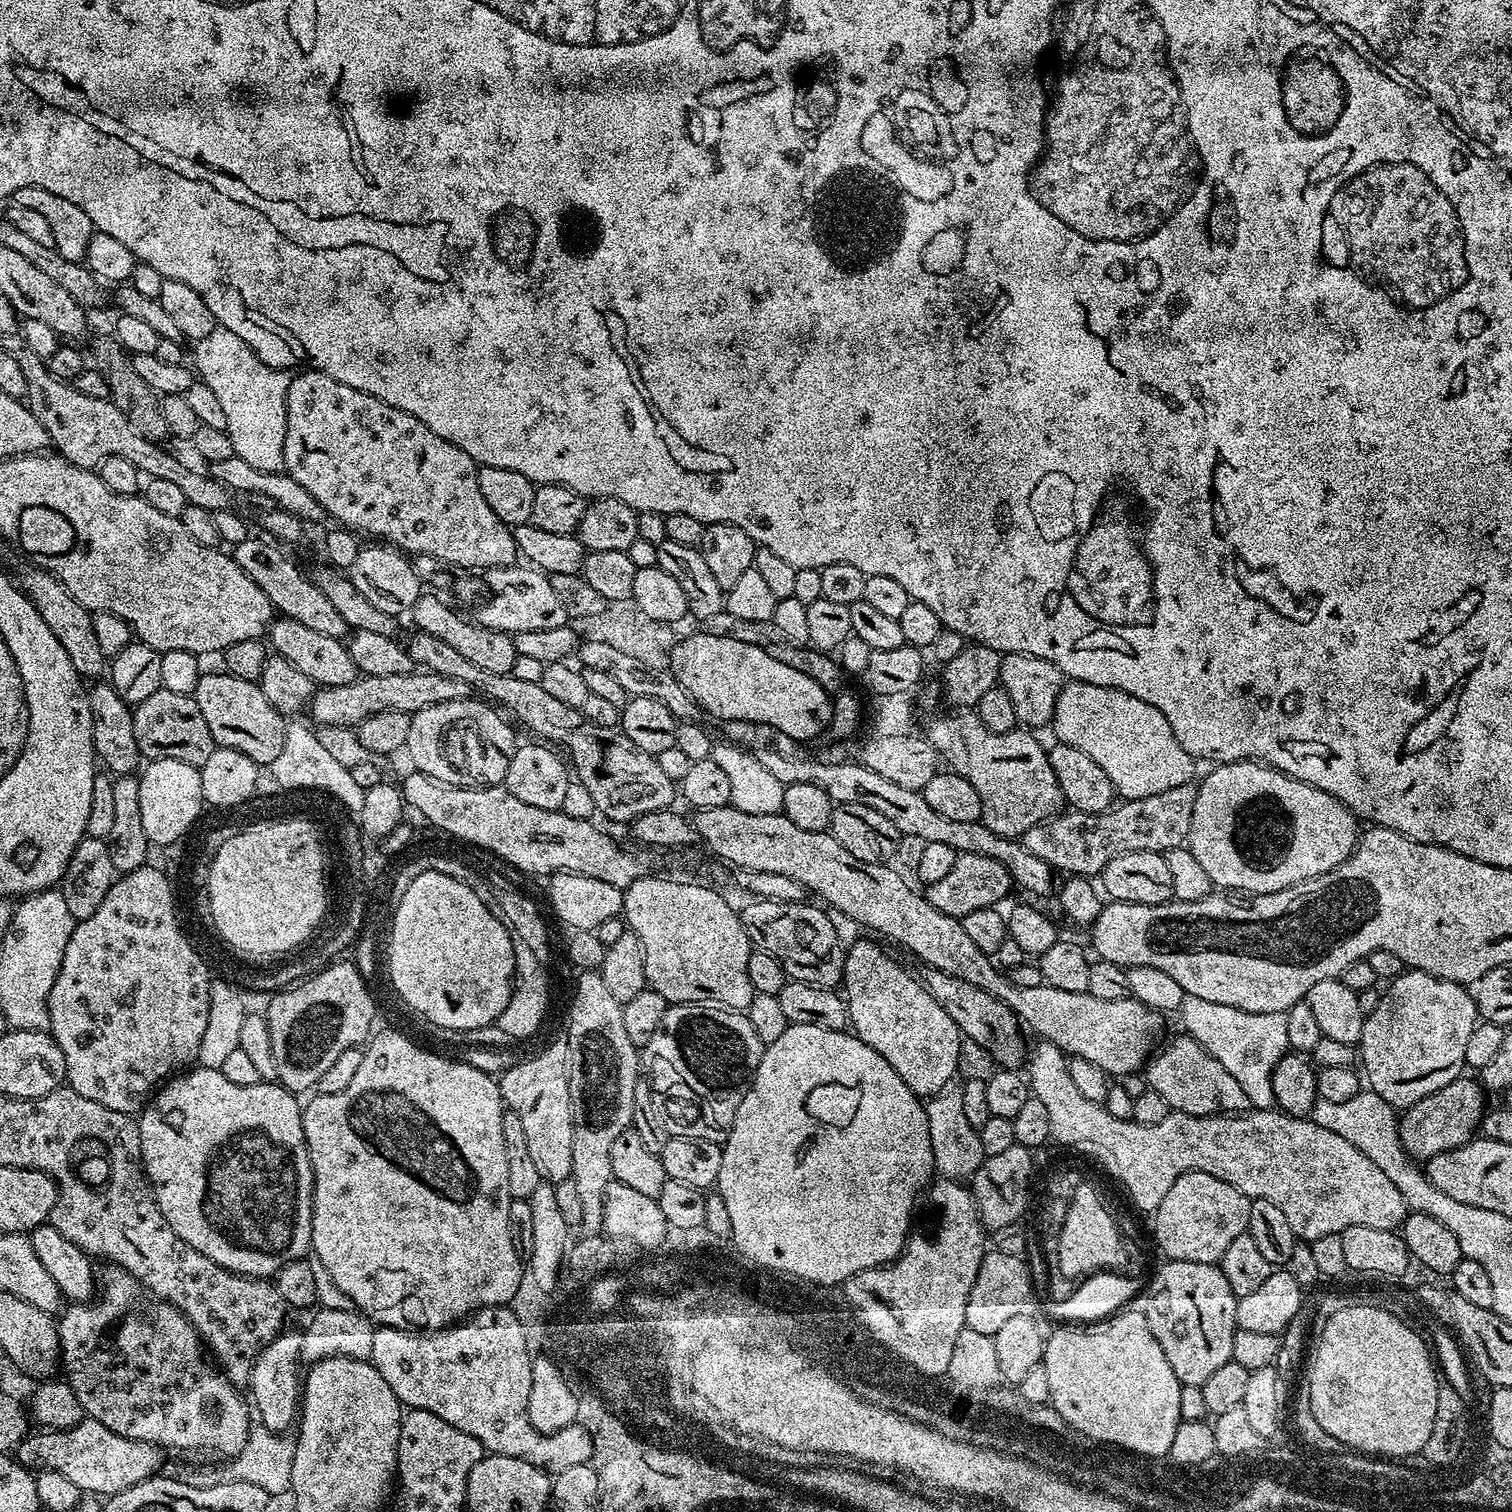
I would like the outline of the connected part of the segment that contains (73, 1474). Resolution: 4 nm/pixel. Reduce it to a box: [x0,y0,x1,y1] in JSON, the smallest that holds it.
[15,1418,165,1498]

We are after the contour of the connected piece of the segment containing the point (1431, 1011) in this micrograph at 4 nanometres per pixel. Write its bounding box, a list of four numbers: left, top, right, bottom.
[1358,970,1478,1110]

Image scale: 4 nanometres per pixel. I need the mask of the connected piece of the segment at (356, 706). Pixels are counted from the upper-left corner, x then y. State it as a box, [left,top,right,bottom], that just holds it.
[310,670,474,728]

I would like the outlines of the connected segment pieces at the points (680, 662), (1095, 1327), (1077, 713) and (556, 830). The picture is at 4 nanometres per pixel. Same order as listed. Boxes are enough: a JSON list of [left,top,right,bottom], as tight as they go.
[[670,630,832,741],[1042,1310,1181,1458],[1050,680,1194,800],[402,770,646,890]]

